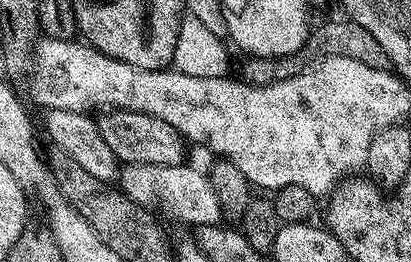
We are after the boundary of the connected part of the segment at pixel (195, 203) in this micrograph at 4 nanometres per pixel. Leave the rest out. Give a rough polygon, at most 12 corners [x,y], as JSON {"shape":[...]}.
{"shape":[[127,164],[122,193],[163,221],[222,224],[210,176]]}

